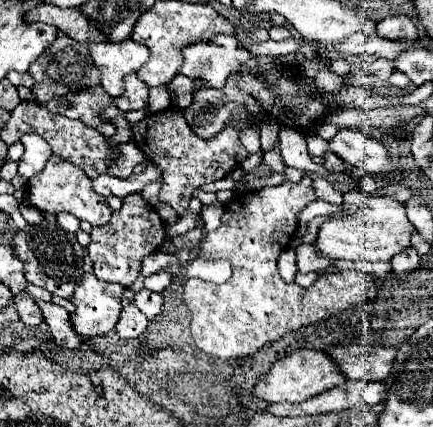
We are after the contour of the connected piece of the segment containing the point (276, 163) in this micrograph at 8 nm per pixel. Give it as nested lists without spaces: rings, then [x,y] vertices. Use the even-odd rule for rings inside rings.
[[[279,142],[271,151],[265,152],[262,162],[273,172],[283,173],[287,169],[281,157]]]

